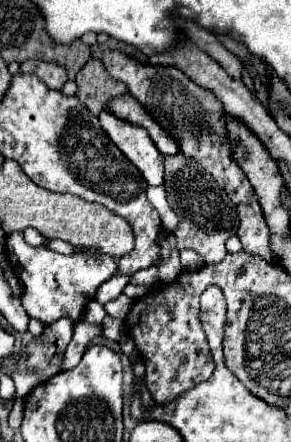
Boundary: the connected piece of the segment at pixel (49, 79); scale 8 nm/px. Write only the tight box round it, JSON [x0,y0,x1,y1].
[18,60,68,90]

